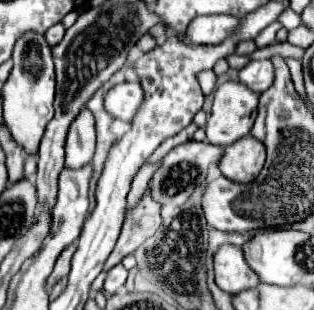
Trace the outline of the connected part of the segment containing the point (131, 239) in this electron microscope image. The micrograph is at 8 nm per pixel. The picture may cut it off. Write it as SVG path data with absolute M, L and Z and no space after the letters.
M150 190L144 192L142 200L134 208L128 208L120 238L118 238L112 254L108 256L104 270L110 270L124 256L132 254L146 238L150 238L160 228L160 224L162 224L160 210L162 210L162 204L150 196Z

